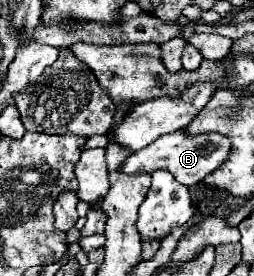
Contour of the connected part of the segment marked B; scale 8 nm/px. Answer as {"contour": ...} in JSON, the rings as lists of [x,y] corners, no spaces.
{"contour":[[[176,131],[176,133],[168,133],[168,135],[160,137],[160,139],[156,139],[152,145],[146,145],[144,149],[132,153],[120,165],[120,171],[126,173],[126,175],[140,175],[140,173],[150,175],[150,173],[154,173],[158,169],[166,169],[176,177],[176,181],[190,187],[190,185],[202,181],[204,175],[218,169],[226,161],[228,151],[230,151],[230,141],[220,133],[188,137],[184,131]]]}

